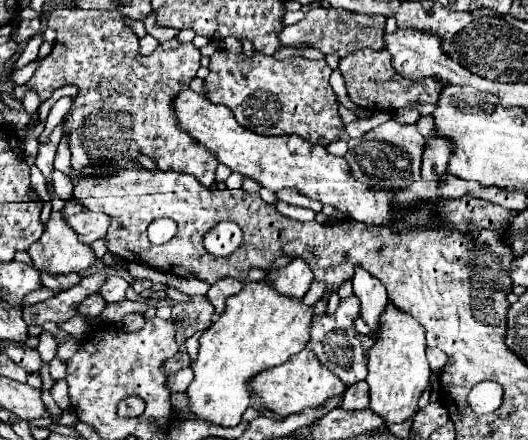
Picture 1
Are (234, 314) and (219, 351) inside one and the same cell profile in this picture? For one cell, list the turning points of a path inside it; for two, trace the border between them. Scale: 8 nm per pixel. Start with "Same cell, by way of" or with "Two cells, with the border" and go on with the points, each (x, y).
Same cell, by way of (222, 350)

